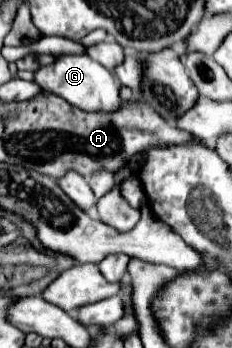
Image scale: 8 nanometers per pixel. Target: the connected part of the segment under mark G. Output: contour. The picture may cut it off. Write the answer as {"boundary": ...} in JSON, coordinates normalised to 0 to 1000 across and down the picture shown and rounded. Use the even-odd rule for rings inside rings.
{"boundary":[[[259,158],[241,181],[181,193],[172,204],[147,210],[147,239],[164,239],[190,261],[216,261],[233,273],[276,279],[302,302],[362,313],[379,325],[414,319],[457,319],[491,325],[491,313],[526,307],[526,284],[509,273],[509,244],[466,198],[397,175],[379,158]]]}

